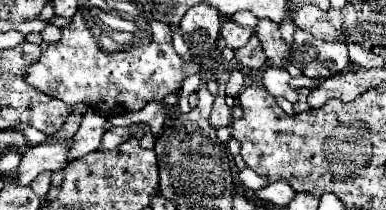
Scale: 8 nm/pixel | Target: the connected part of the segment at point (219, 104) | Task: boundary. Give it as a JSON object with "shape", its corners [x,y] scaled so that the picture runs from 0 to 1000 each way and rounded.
{"shape":[[[580,438],[560,448],[560,476],[554,476],[554,514],[549,514],[549,543],[544,543],[544,581],[554,590],[560,619],[570,610],[585,610],[601,590],[601,524],[585,505],[585,476],[580,476]]]}

